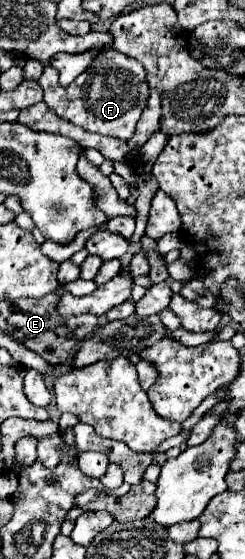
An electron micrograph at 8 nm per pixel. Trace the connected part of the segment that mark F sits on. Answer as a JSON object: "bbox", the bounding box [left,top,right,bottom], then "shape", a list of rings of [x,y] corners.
{"bbox":[38,48,150,138],"shape":[[[112,48],[102,50],[96,60],[92,60],[92,66],[68,86],[60,86],[58,70],[54,66],[46,66],[38,82],[44,88],[44,102],[56,116],[70,120],[88,132],[118,138],[130,138],[134,134],[136,122],[146,108],[150,94],[144,66],[138,60]]]}

